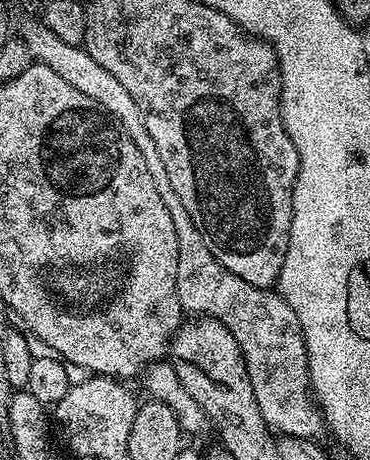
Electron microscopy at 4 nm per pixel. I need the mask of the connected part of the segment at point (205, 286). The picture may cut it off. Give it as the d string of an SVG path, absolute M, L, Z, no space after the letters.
M44 20L27 22L23 40L36 64L51 67L51 71L67 79L75 91L83 91L83 95L100 105L121 126L135 147L139 147L139 155L143 155L143 163L147 163L147 175L151 175L151 183L155 183L175 223L175 235L179 239L177 294L182 310L189 315L213 317L223 323L231 335L235 335L235 343L239 343L241 354L245 356L245 366L255 391L255 403L259 403L265 424L281 437L320 438L321 429L323 433L327 424L309 383L309 356L295 311L291 311L280 292L272 288L251 287L251 283L243 283L239 275L231 275L227 267L217 262L217 253L211 248L210 242L195 227L191 215L187 215L187 207L179 203L179 195L175 195L171 179L167 179L167 167L163 167L163 159L159 159L159 150L147 132L147 123L143 123L143 115L135 99L131 99L127 87L123 87L123 83L119 83L111 71L99 67L99 63L95 63L95 59L91 59L91 55L81 45L63 43L55 31L48 29Z

